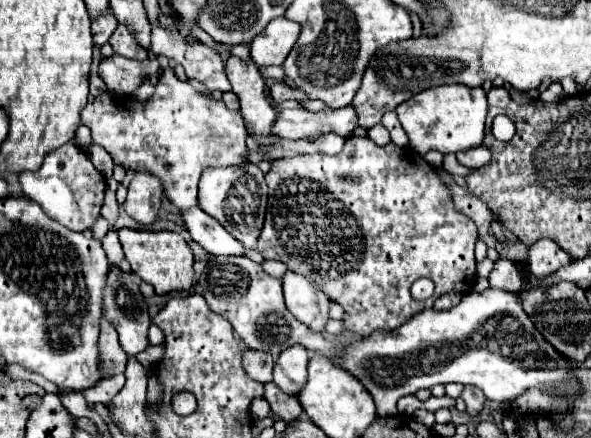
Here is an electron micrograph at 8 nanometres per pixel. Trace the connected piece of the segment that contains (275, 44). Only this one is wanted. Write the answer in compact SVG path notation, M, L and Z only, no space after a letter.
M276 17L256 41L250 45L250 55L256 65L282 65L290 49L300 37L302 27L286 17Z

